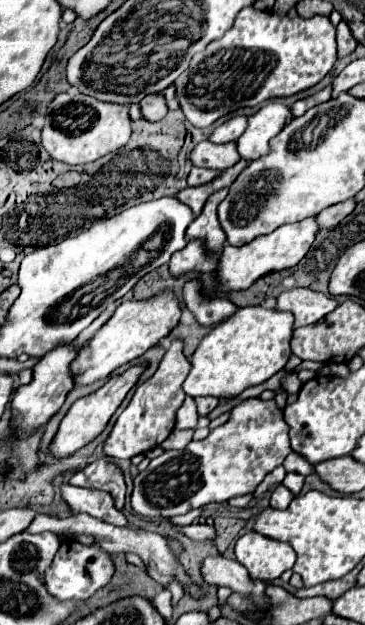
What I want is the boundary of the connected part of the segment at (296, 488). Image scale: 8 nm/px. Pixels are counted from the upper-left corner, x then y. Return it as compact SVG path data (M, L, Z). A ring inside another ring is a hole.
M288 472L282 484L284 484L290 492L298 494L298 492L300 492L300 488L302 488L302 482L304 482L304 476L300 476L300 474L290 474L290 472Z

